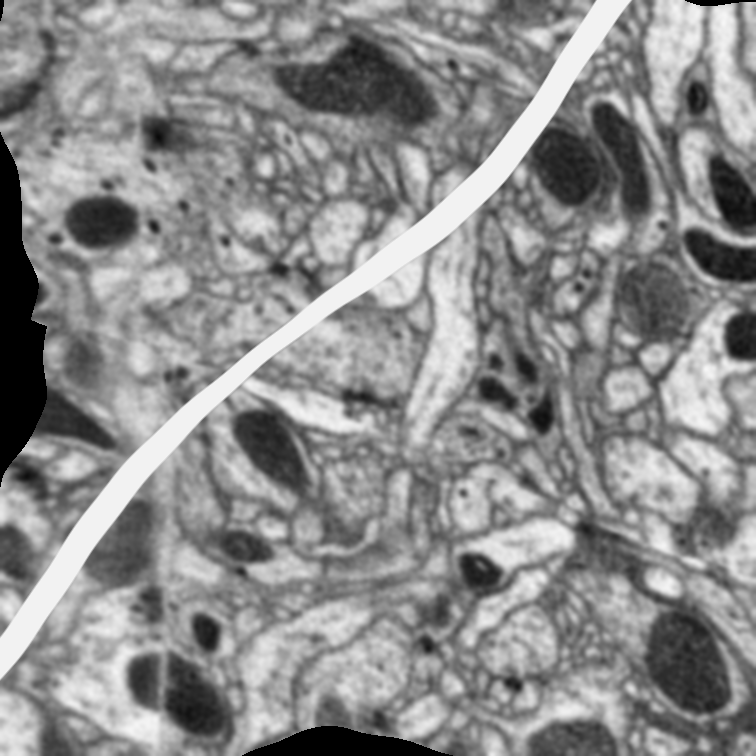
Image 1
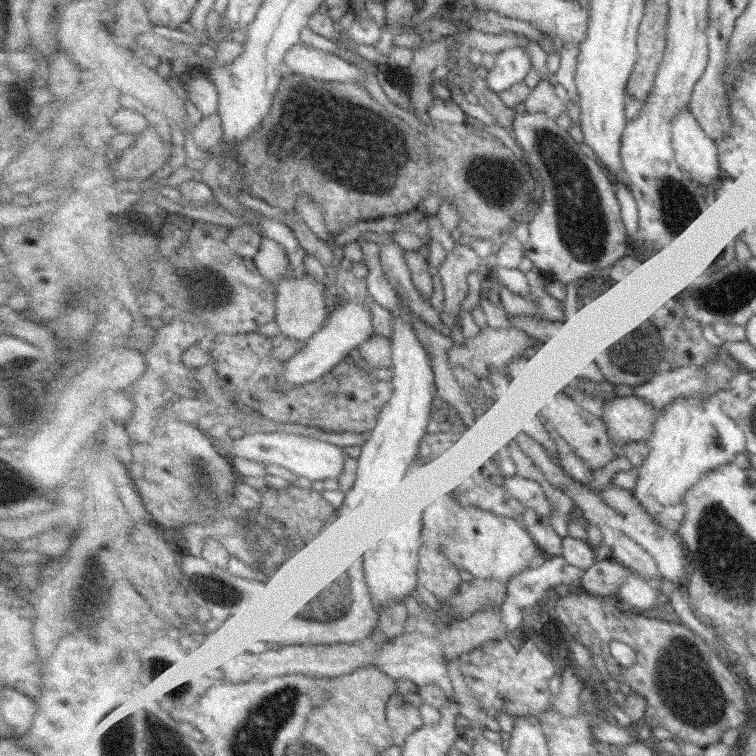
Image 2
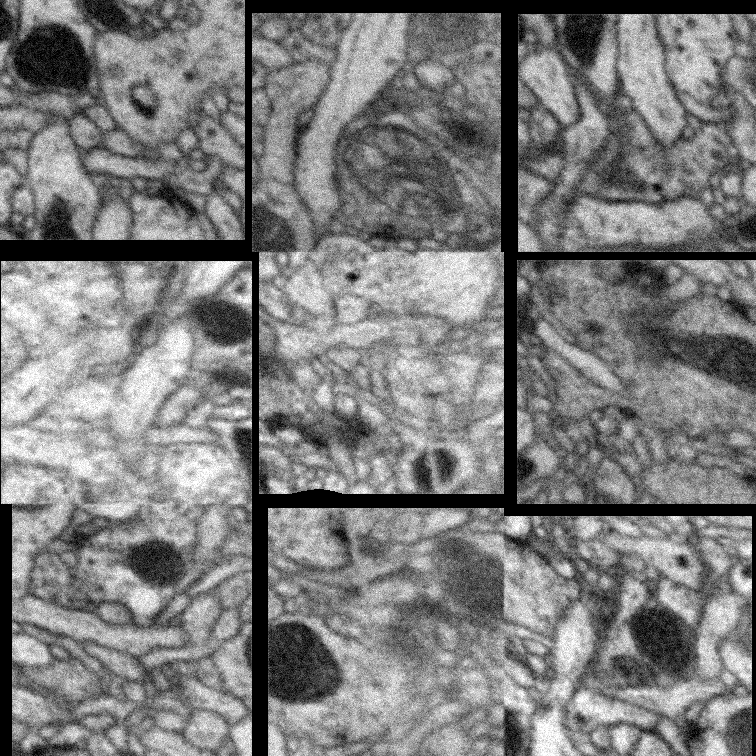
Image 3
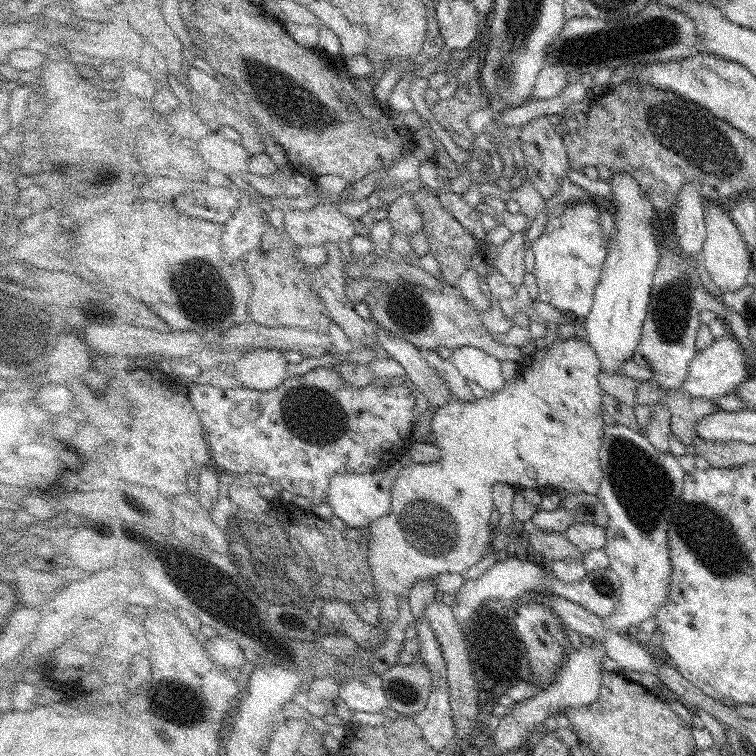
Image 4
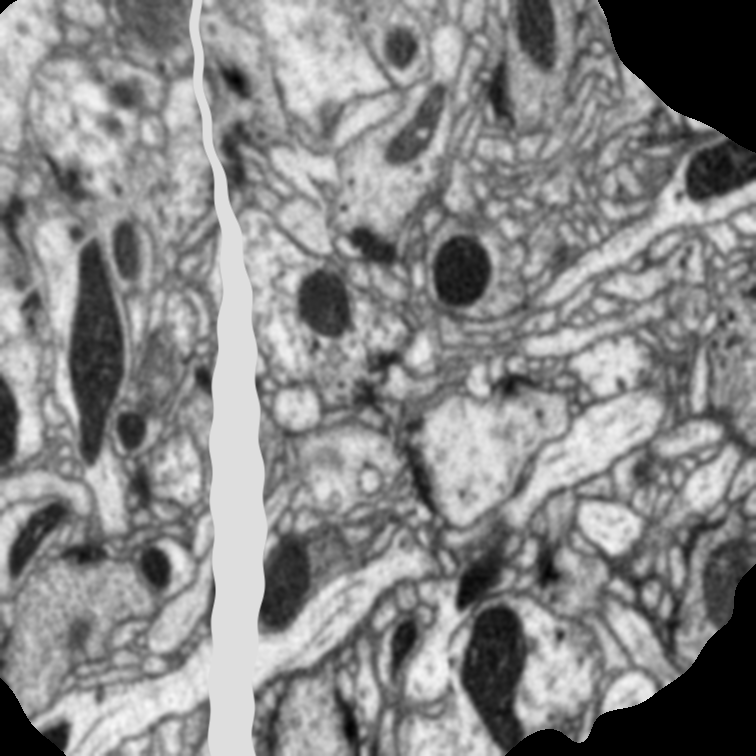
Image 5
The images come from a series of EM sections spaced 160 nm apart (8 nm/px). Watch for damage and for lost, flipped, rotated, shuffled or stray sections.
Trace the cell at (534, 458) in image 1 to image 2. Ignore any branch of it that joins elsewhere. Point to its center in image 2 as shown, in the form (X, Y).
(549, 541)

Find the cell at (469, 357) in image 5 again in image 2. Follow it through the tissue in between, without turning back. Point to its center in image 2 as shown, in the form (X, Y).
(393, 257)

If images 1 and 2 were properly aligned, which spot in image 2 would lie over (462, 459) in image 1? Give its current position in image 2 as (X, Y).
(453, 513)

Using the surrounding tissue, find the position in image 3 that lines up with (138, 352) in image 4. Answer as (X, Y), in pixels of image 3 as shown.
(346, 590)

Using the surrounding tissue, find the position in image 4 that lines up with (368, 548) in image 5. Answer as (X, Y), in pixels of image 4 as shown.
(516, 559)

